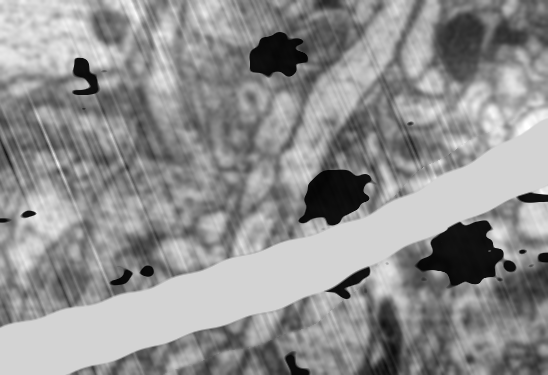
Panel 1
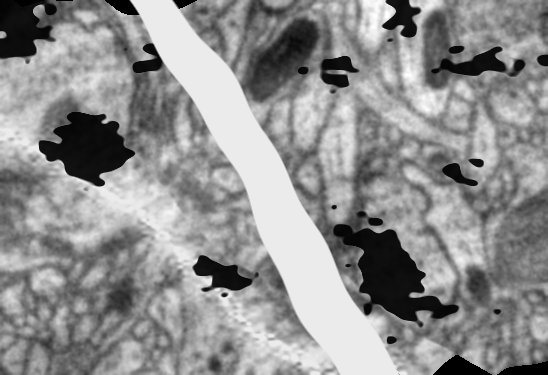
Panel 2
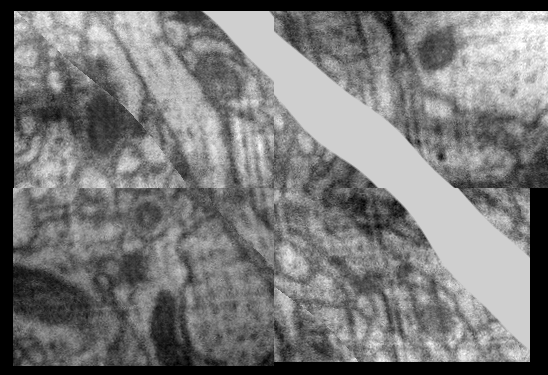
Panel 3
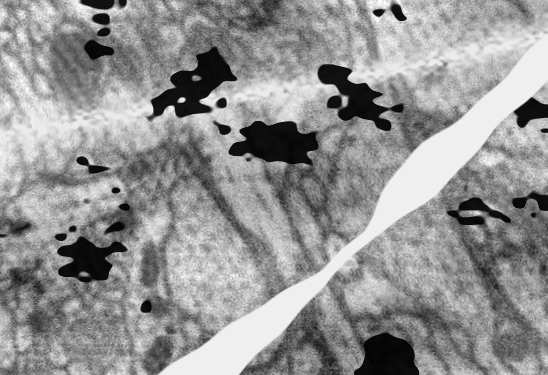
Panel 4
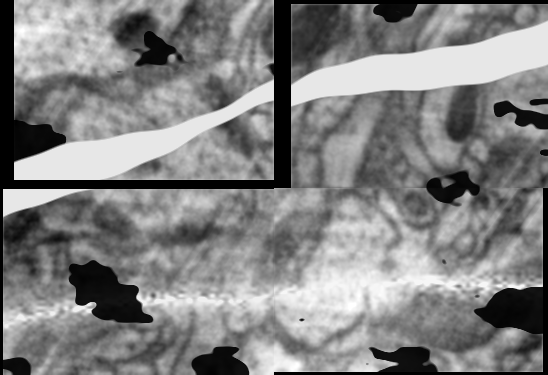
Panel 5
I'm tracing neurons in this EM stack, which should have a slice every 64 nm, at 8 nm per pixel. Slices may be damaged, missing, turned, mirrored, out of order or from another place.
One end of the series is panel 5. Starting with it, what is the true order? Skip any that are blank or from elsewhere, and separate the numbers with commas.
5, 2, 3, 1, 4

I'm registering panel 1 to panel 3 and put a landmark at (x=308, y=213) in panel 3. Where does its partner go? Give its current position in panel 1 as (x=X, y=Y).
(x=190, y=186)

